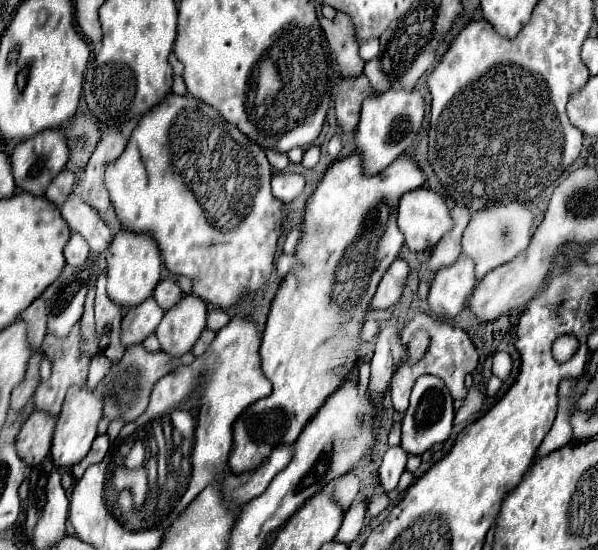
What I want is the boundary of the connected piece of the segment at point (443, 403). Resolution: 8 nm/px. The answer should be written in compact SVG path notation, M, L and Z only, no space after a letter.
M423 375L415 381L409 407L403 415L403 425L401 425L401 449L407 455L423 455L431 445L443 443L449 433L451 433L451 423L453 423L453 399L447 393L443 381L439 377Z

